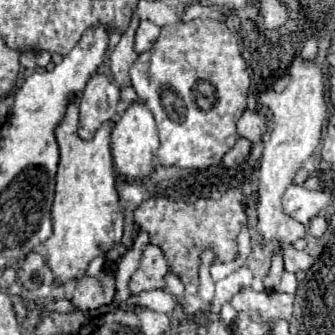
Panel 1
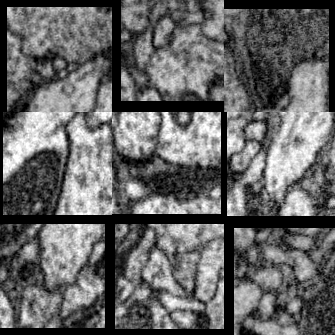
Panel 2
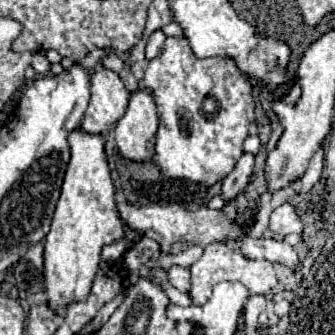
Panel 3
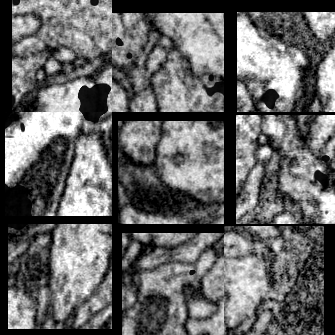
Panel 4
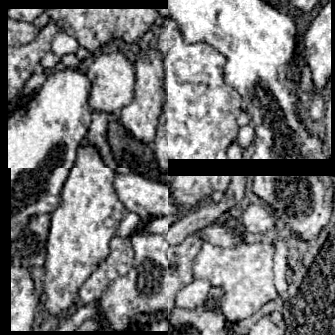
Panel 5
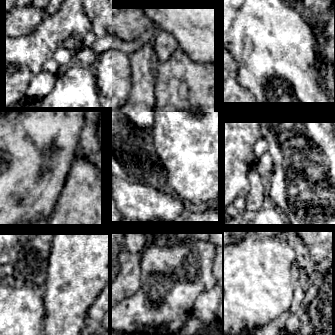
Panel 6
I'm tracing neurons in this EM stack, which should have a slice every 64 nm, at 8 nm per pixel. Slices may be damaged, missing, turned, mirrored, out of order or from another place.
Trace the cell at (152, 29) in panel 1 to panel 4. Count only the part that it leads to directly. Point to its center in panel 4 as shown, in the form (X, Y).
(156, 62)

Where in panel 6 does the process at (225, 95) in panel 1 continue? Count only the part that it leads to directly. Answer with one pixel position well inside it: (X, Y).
(203, 154)

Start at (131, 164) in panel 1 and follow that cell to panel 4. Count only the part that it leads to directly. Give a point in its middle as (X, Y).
(138, 137)

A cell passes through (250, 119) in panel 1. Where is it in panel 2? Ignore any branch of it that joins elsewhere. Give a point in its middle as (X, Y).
(256, 131)

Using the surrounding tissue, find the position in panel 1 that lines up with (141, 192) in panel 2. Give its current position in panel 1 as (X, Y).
(140, 197)

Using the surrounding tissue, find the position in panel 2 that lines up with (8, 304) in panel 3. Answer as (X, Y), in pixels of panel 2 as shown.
(1, 297)

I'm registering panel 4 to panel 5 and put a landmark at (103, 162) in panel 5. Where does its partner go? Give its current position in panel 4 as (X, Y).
(101, 163)

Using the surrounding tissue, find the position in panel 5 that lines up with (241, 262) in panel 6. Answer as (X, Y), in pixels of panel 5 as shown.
(226, 259)

